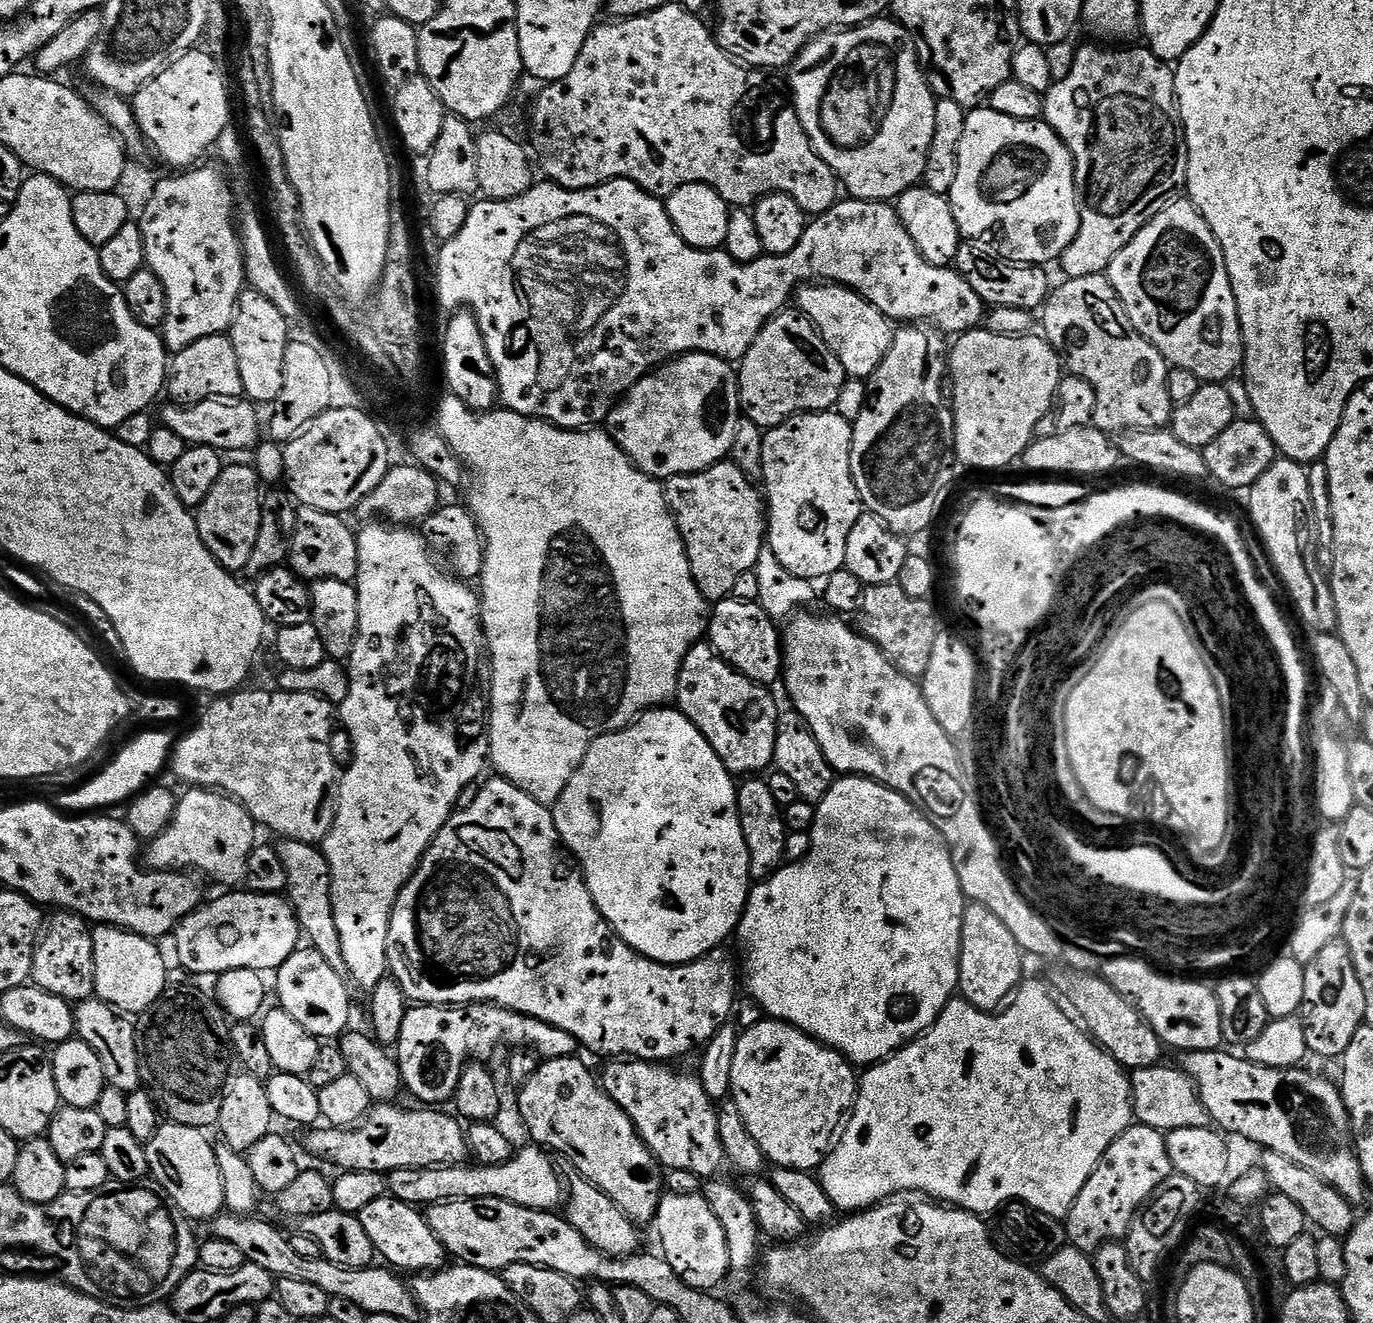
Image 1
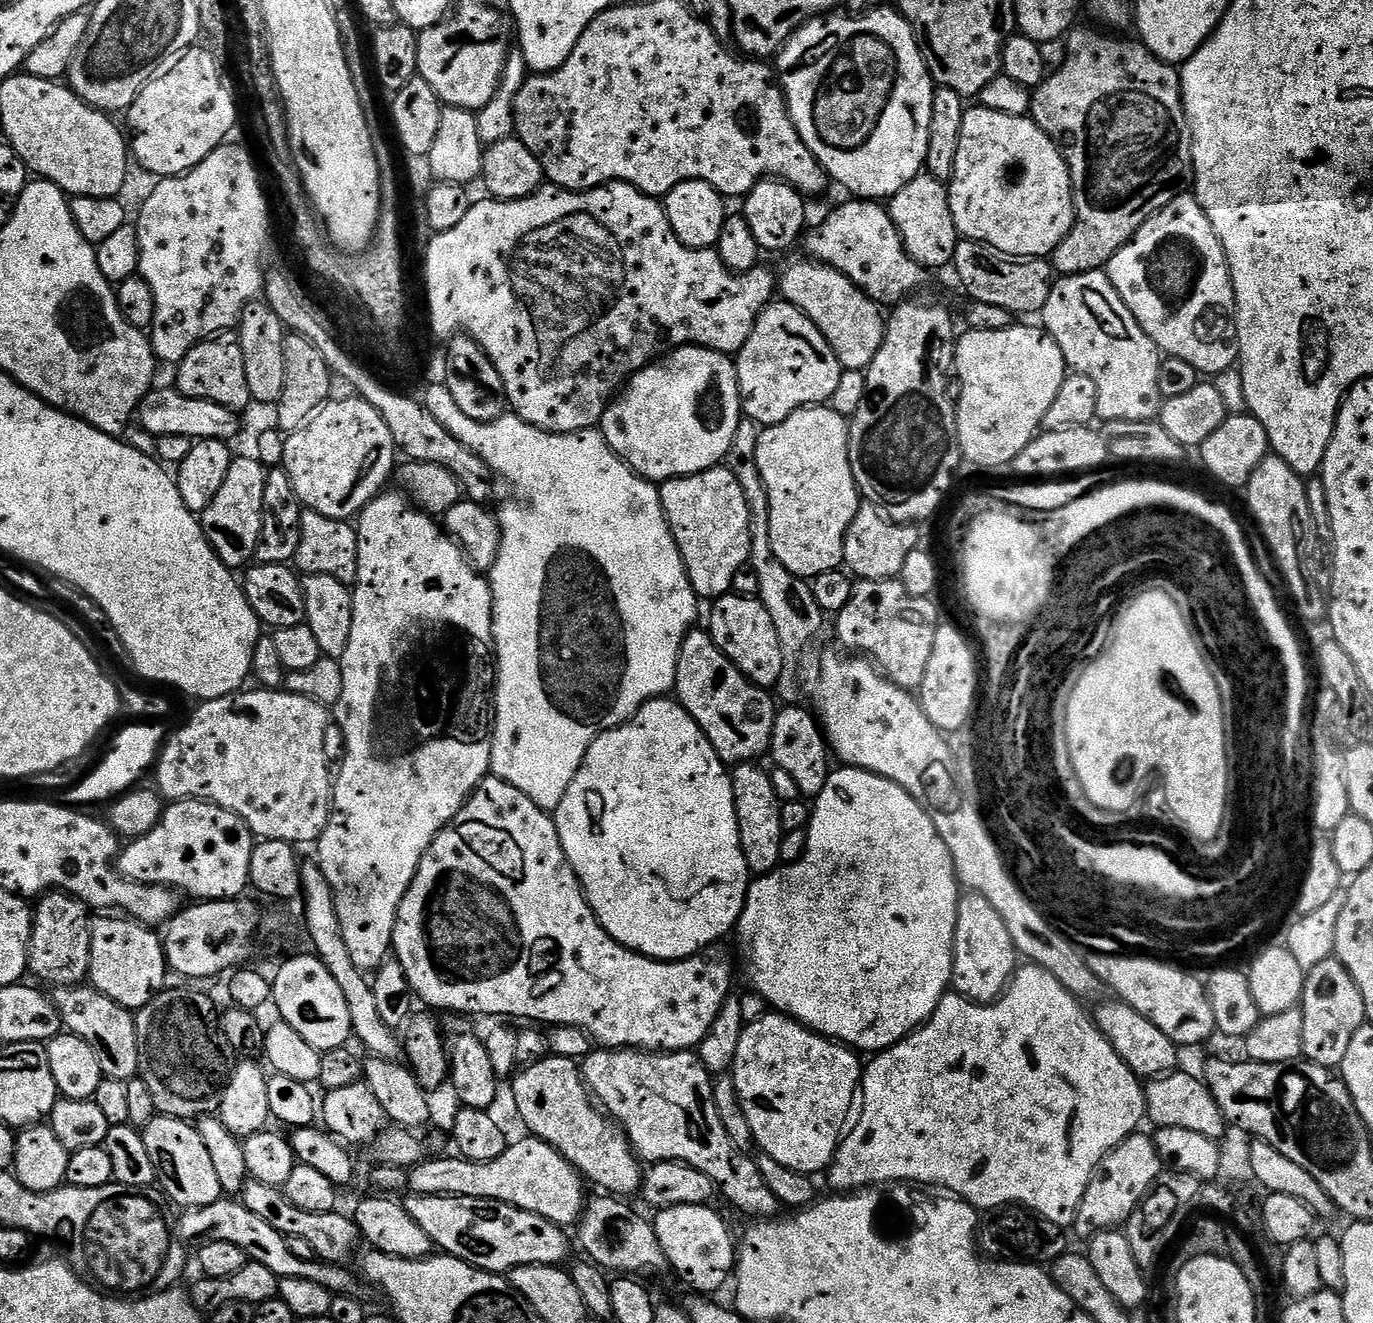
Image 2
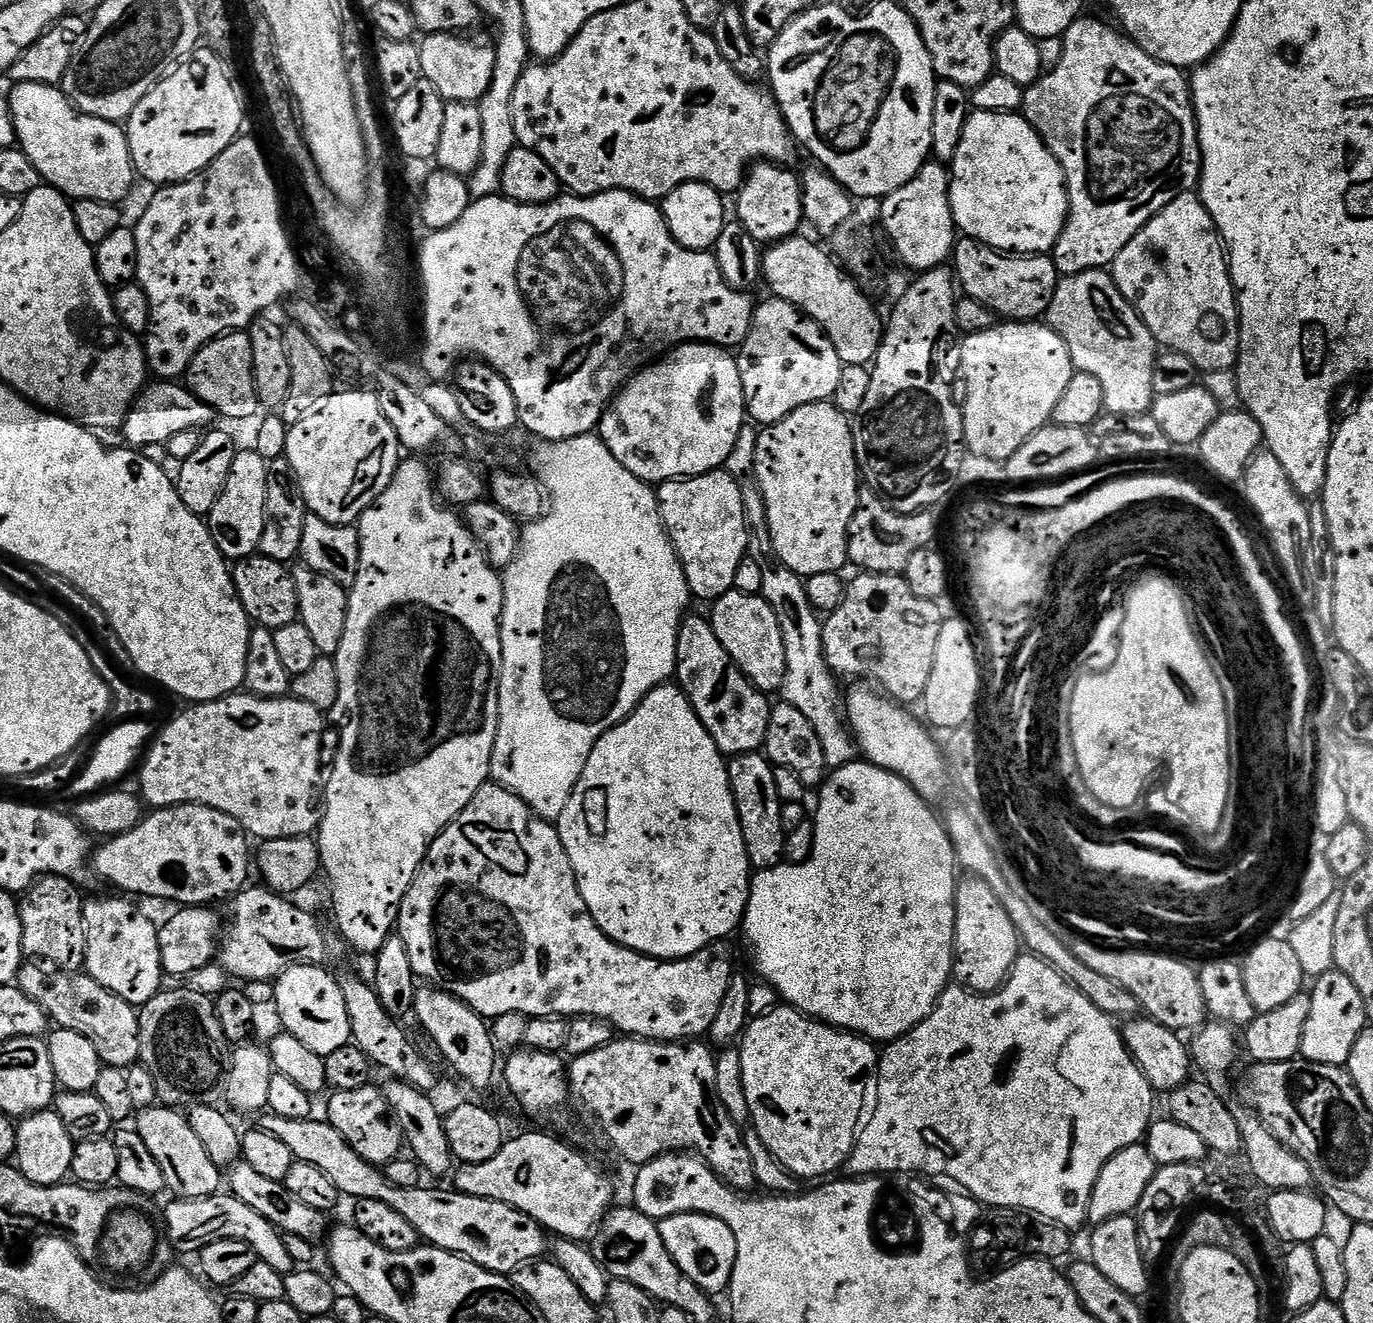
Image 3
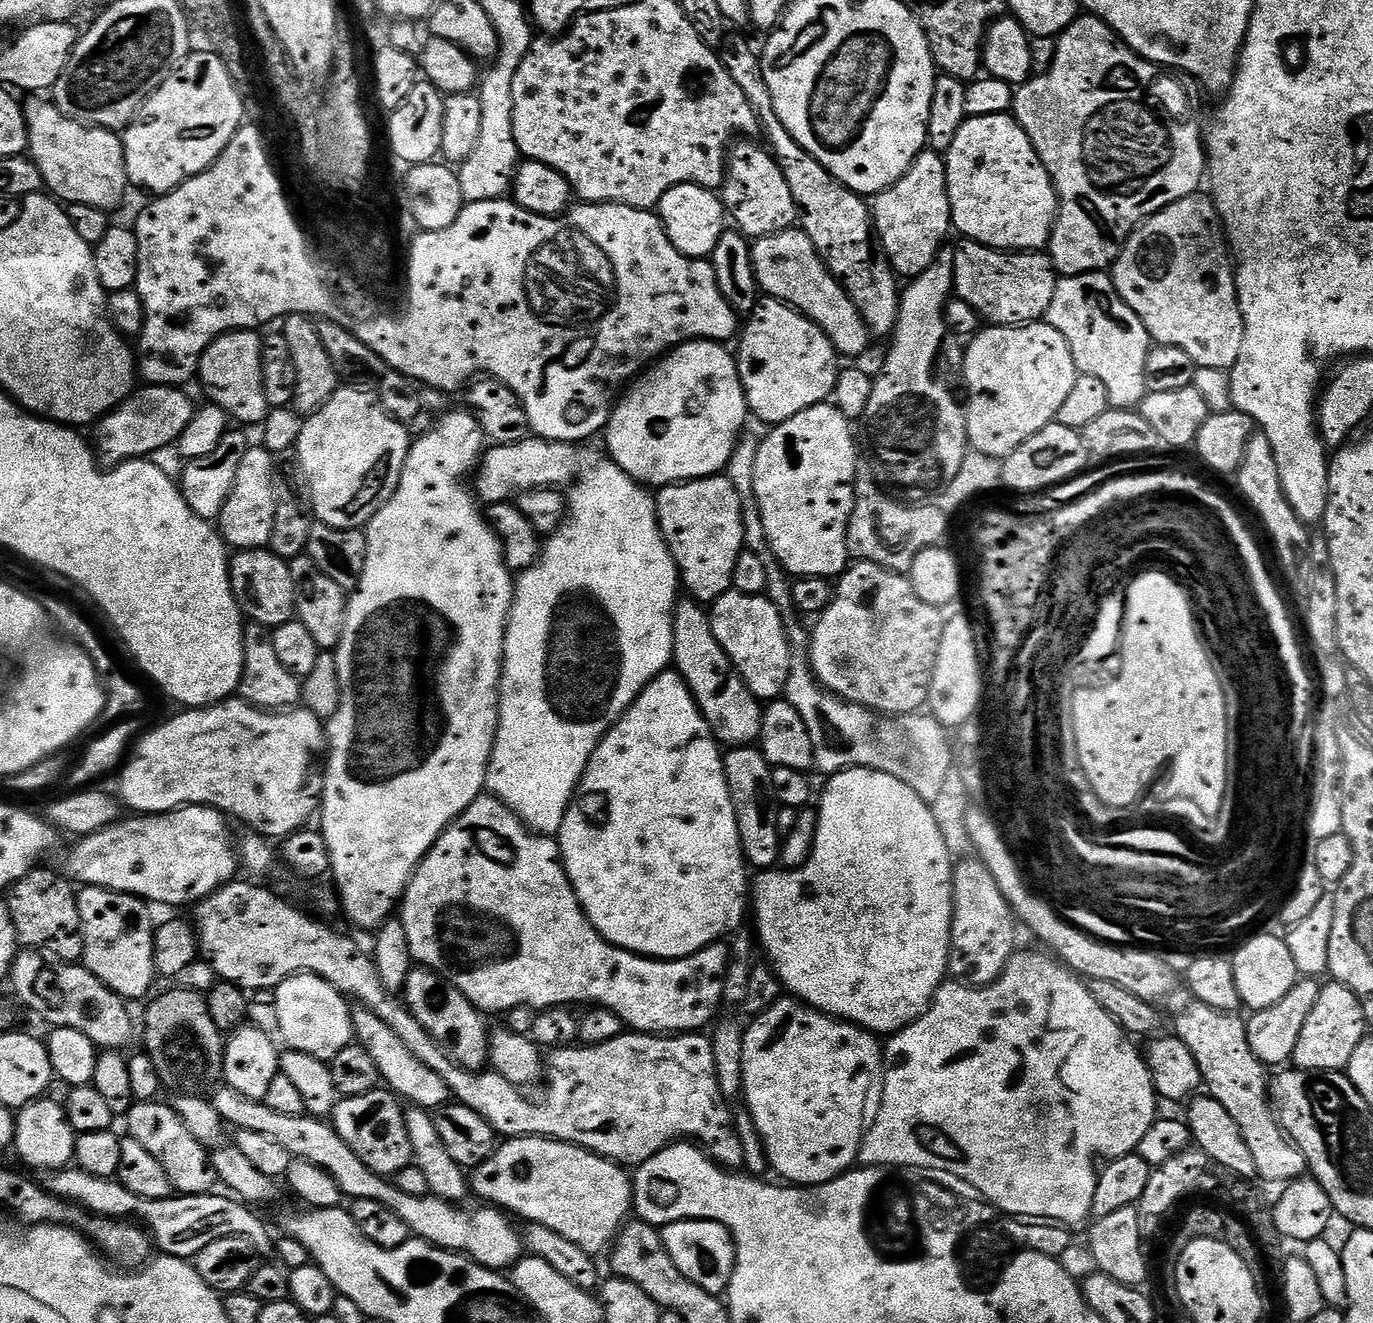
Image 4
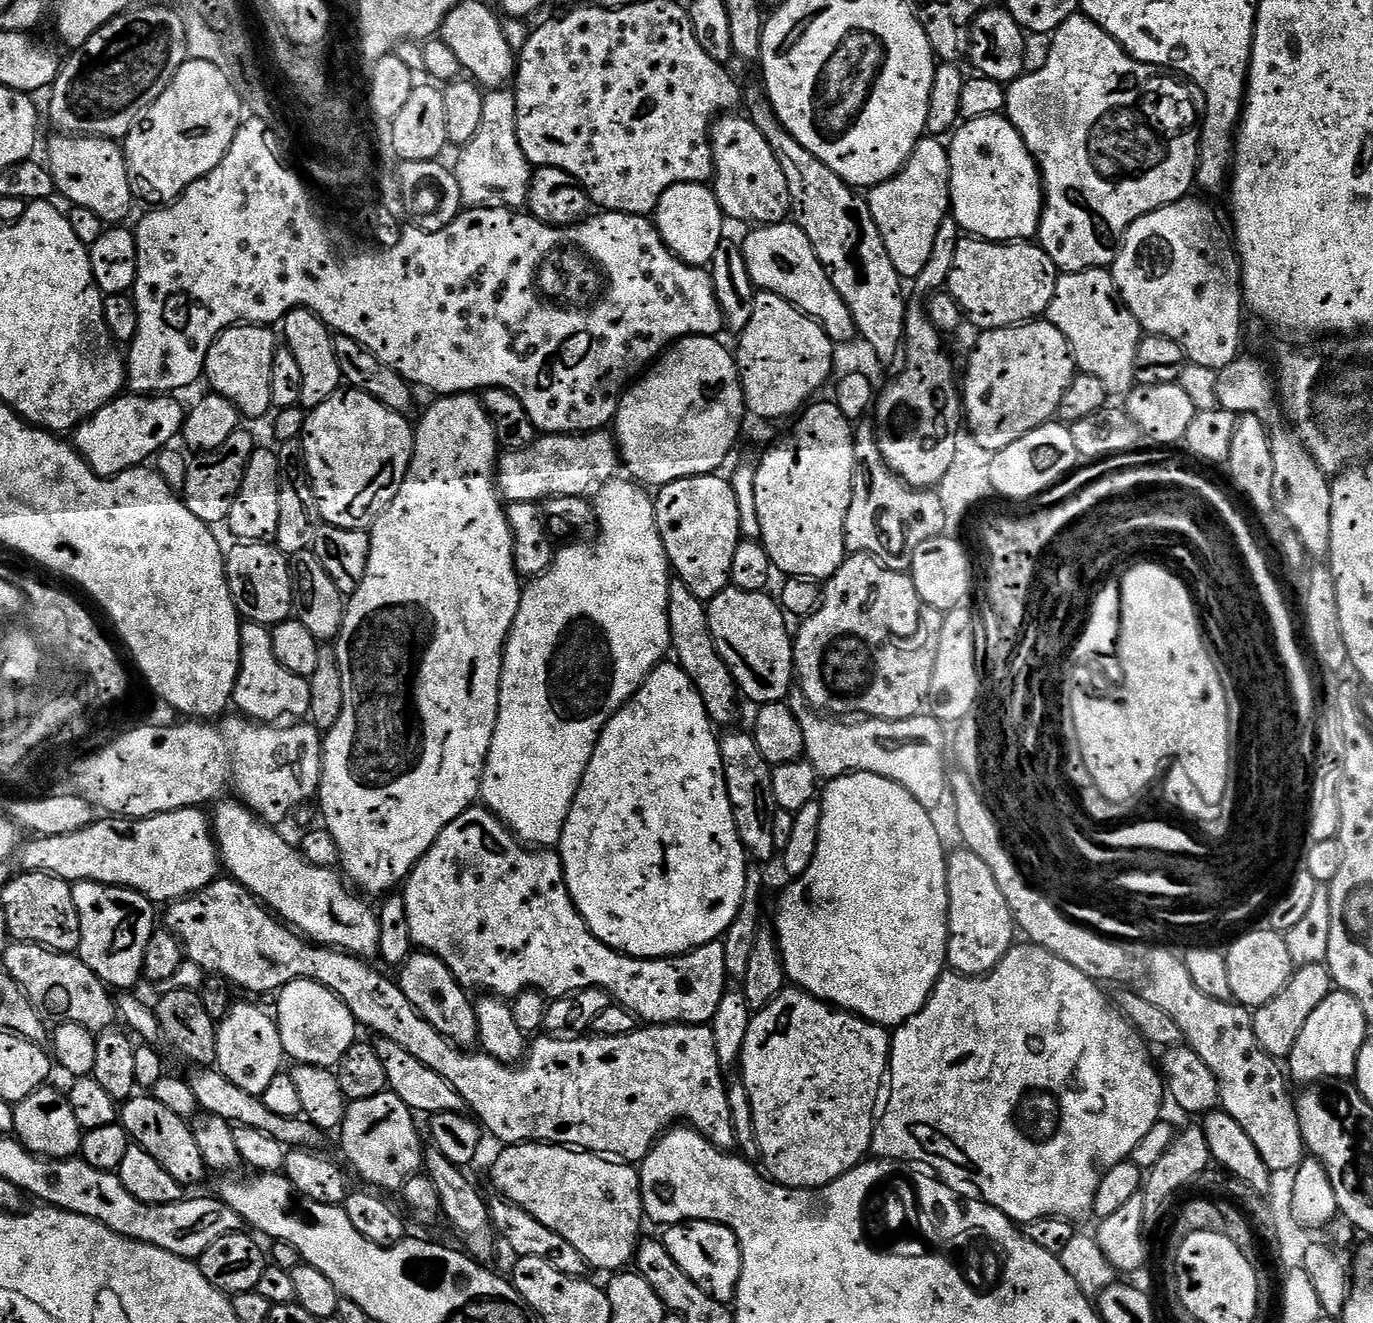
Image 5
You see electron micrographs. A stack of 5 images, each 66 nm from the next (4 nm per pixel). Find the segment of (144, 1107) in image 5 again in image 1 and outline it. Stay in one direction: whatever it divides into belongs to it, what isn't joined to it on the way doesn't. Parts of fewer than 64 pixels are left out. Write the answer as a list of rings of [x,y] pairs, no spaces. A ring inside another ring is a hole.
[[[164,1122],[144,1144],[151,1179],[162,1186],[176,1207],[192,1222],[208,1222],[225,1211],[222,1170],[218,1170],[216,1148],[204,1136],[207,1135],[199,1128]]]

